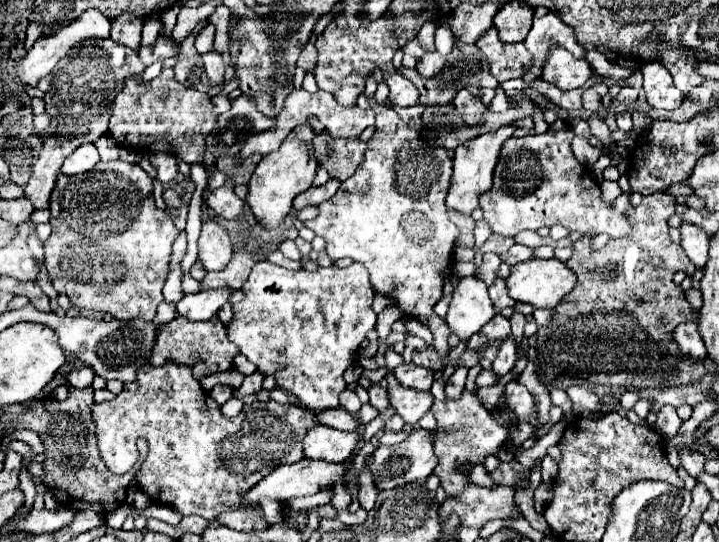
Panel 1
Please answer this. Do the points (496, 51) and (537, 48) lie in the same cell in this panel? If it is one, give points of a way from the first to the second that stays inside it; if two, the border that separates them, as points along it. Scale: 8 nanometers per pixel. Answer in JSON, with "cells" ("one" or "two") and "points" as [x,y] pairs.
{"cells":"two","points":[[523,78],[527,69],[532,64],[532,55],[529,53],[524,42]]}

